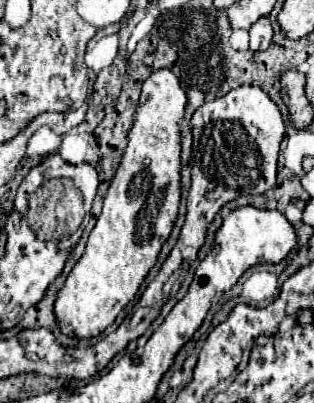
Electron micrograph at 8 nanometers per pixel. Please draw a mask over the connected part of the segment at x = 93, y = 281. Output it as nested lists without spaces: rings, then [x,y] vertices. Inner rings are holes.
[[[156,70],[142,86],[128,144],[104,196],[102,214],[92,228],[86,250],[56,294],[54,314],[62,334],[92,338],[104,332],[120,310],[136,296],[142,280],[156,264],[180,204],[180,122],[186,92],[168,70]]]

